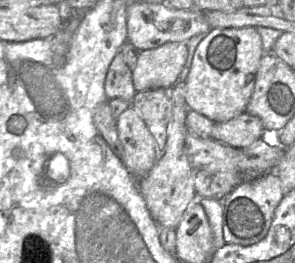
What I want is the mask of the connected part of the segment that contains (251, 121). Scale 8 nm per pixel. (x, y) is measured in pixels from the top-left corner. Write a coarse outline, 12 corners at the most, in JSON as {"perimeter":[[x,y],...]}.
{"perimeter":[[247,112],[215,123],[211,138],[237,149],[261,139],[261,120]]}

